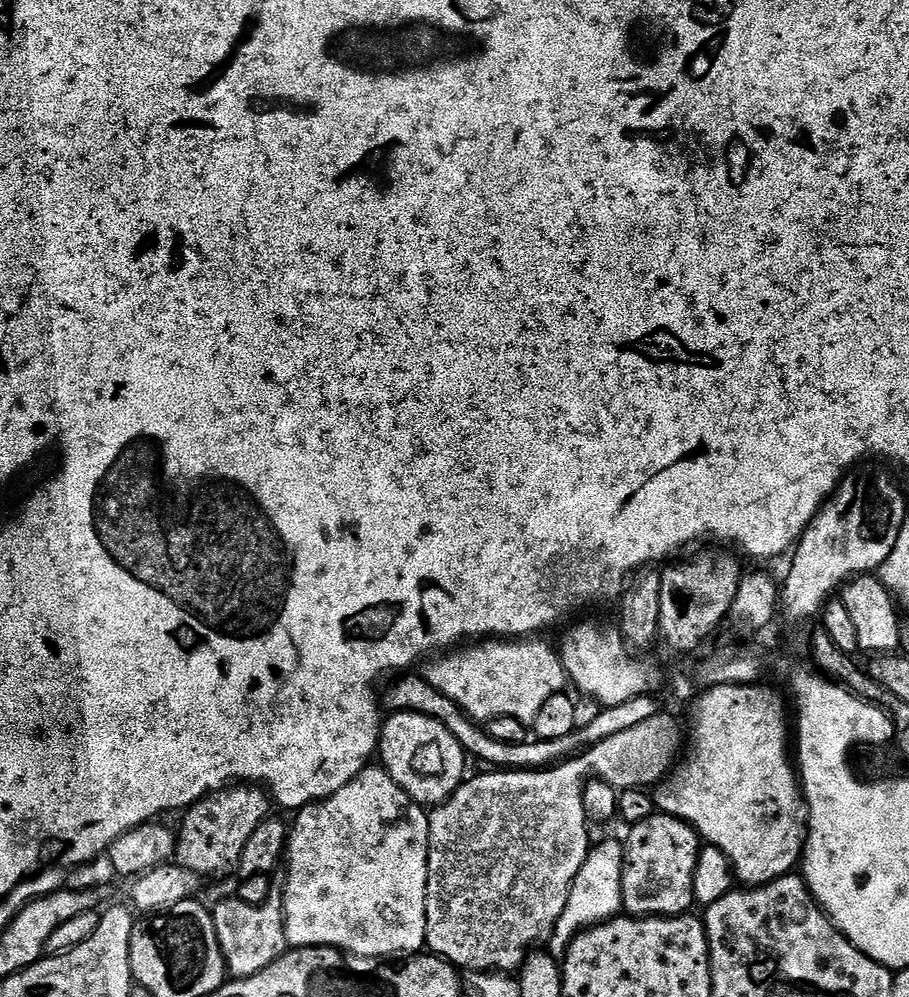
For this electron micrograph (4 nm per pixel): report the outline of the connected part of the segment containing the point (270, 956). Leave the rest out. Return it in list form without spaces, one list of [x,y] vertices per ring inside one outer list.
[[[273,887],[270,898],[266,898],[266,902],[261,904],[242,902],[239,898],[224,900],[212,908],[212,917],[214,930],[218,930],[218,946],[224,955],[224,966],[229,977],[237,980],[250,978],[258,974],[258,970],[266,970],[270,962],[277,960],[290,947],[284,921],[283,887]]]

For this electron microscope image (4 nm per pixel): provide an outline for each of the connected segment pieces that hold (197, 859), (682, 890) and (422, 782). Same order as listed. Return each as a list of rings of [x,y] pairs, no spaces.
[[[247,782],[237,783],[235,786],[222,788],[218,792],[211,792],[209,796],[203,796],[199,802],[190,805],[183,813],[184,821],[176,832],[176,854],[175,863],[181,868],[196,873],[201,878],[207,876],[228,876],[235,873],[240,866],[242,850],[246,850],[246,842],[250,842],[254,830],[269,819],[268,812],[274,808],[273,801],[263,787],[253,786]]]
[[[657,814],[627,829],[622,876],[623,911],[629,917],[683,916],[696,904],[694,874],[700,858],[700,835],[677,816]]]
[[[393,712],[383,721],[378,760],[390,778],[421,806],[444,803],[466,779],[466,753],[458,738],[442,722],[417,712]]]

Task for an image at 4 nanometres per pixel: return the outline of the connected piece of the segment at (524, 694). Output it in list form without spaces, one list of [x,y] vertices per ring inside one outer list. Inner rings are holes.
[[[484,638],[469,643],[433,659],[426,679],[474,721],[487,722],[503,716],[535,721],[546,702],[561,695],[570,684],[559,651],[540,640],[543,639]]]

